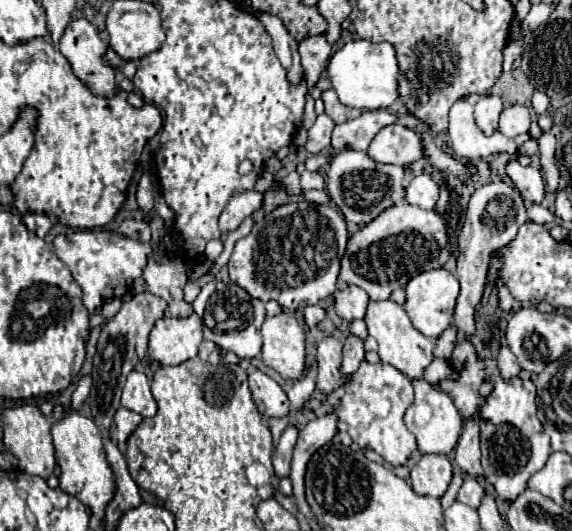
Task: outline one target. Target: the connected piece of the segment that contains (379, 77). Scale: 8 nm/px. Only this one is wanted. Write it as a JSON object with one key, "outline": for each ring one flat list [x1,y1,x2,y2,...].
{"outline":[[355,39,345,43,341,49,337,49,327,65,329,79,333,83,333,89,339,95,339,101,347,107,359,107,359,109,385,109,397,101,397,57,393,51,393,45,389,43,371,43,365,39]]}

